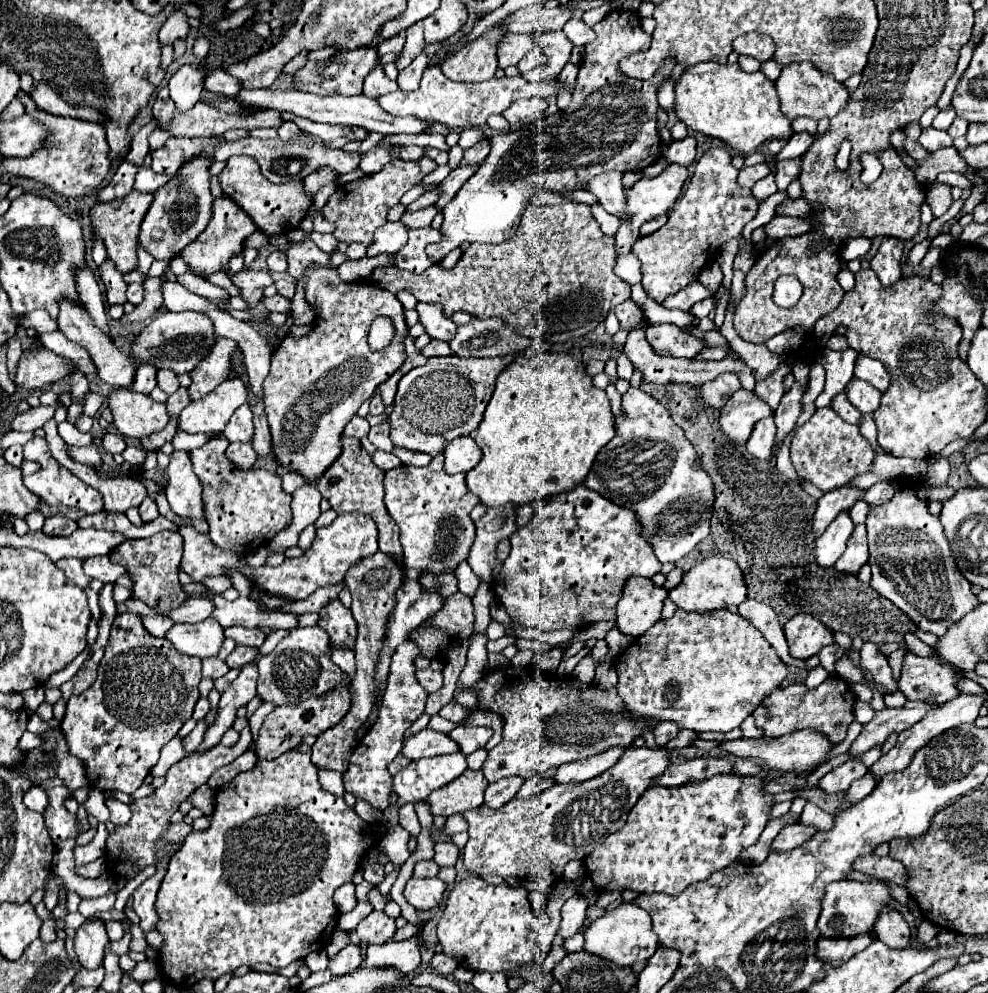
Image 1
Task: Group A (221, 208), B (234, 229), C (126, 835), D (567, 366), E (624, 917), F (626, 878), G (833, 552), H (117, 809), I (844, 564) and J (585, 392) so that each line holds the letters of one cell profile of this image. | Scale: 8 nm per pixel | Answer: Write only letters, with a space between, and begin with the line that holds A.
A B
C
D J
E
F
G
H
I

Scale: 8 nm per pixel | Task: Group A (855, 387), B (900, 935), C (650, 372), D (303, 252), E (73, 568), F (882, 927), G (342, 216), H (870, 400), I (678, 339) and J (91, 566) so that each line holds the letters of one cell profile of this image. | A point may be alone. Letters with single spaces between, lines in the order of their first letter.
A H
B F
C
D
E
G
I
J

